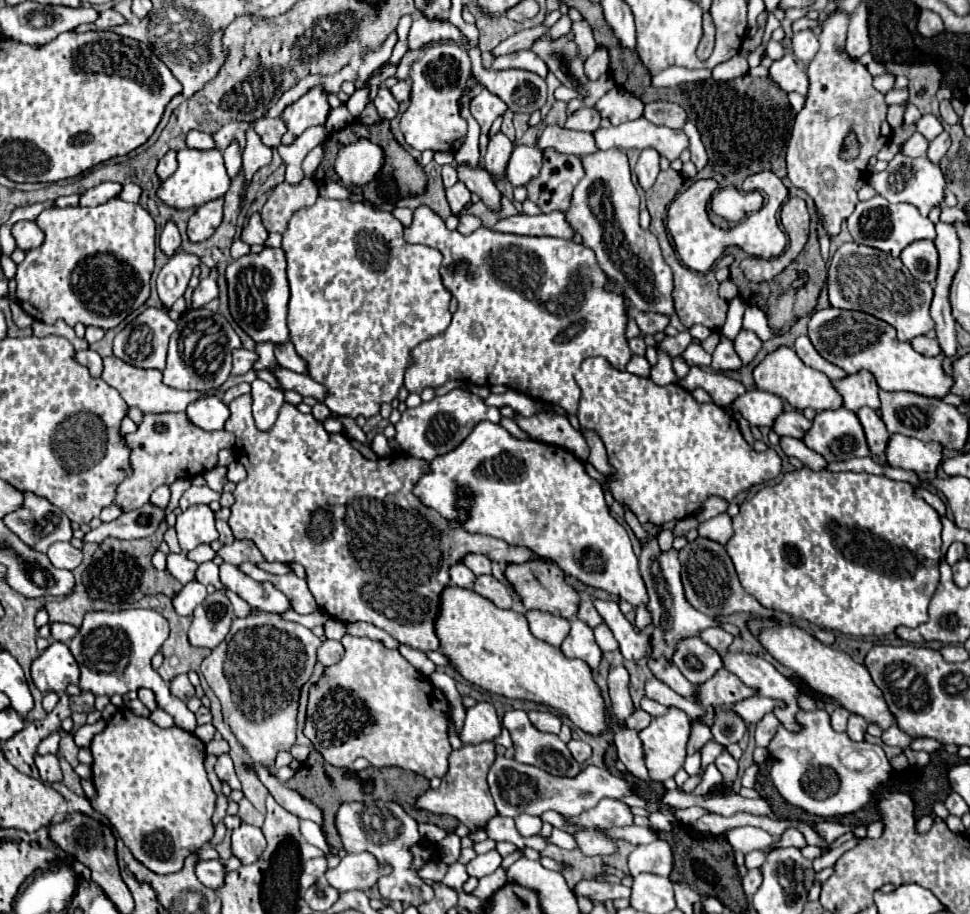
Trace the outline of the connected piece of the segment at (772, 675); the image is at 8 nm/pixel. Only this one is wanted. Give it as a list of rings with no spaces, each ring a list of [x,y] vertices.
[[[724,653],[722,655],[722,661],[724,661],[724,667],[728,671],[732,671],[744,685],[756,689],[756,695],[762,695],[762,697],[770,697],[770,699],[776,699],[776,701],[782,701],[784,705],[778,705],[774,707],[774,715],[780,719],[780,723],[790,731],[790,733],[798,733],[802,731],[802,725],[796,721],[796,713],[800,711],[800,697],[804,695],[790,679],[786,679],[784,675],[780,675],[768,661],[756,657],[756,655],[746,655],[746,653]]]

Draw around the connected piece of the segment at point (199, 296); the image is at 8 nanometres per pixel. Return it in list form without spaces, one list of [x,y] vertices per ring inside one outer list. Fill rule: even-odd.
[[[212,271],[210,277],[202,279],[200,285],[194,289],[192,293],[192,307],[200,309],[202,305],[206,305],[208,301],[218,297],[218,285],[216,285],[216,271]]]

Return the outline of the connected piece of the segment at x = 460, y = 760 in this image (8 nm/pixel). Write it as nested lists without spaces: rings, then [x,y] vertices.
[[[484,741],[478,745],[464,745],[456,751],[452,751],[448,757],[450,769],[442,777],[440,789],[424,793],[424,797],[420,799],[422,807],[418,807],[418,809],[456,817],[470,831],[484,829],[488,825],[488,821],[498,815],[494,799],[492,799],[492,795],[488,791],[488,783],[486,783],[486,773],[490,769],[490,765],[494,763],[494,759],[496,759],[496,751],[494,751],[494,743],[490,743],[490,741]]]

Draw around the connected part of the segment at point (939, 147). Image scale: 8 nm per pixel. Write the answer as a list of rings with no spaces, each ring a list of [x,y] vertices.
[[[942,131],[936,139],[930,141],[928,159],[930,159],[932,163],[938,163],[938,161],[944,157],[944,153],[948,151],[948,147],[950,147],[950,135],[948,135],[946,131]]]

